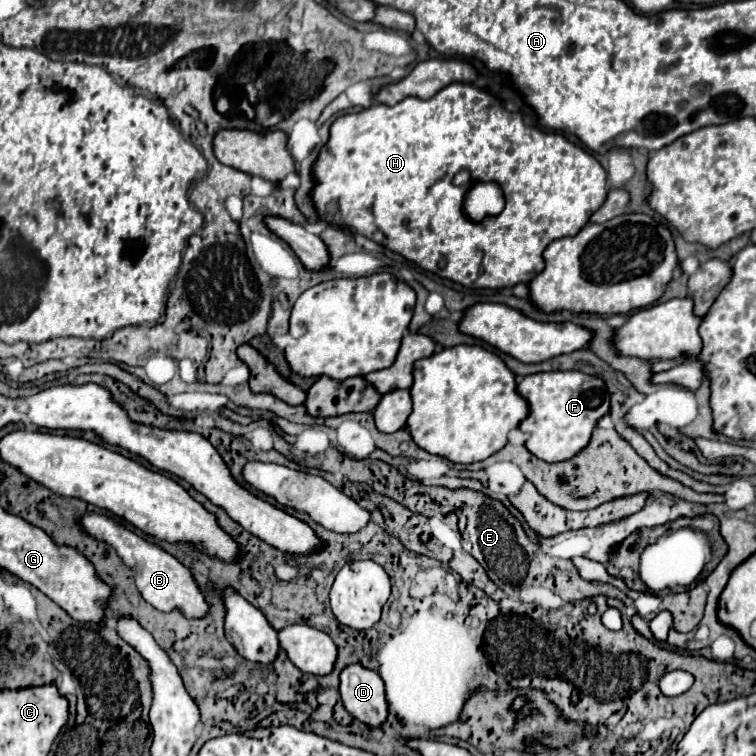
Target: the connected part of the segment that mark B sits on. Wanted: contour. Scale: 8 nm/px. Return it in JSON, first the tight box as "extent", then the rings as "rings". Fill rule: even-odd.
{"extent":[82,513,210,619],"rings":[[[90,513],[90,515],[86,515],[82,519],[82,525],[84,525],[84,529],[92,537],[96,537],[96,539],[112,545],[118,551],[118,555],[122,557],[122,561],[132,569],[134,579],[136,579],[136,587],[138,587],[140,595],[150,605],[154,605],[156,609],[160,609],[164,613],[180,609],[180,613],[184,617],[188,617],[188,619],[202,619],[202,617],[208,615],[210,605],[208,605],[204,593],[200,591],[200,587],[198,587],[196,579],[192,577],[192,573],[188,571],[188,567],[184,567],[174,555],[170,555],[168,551],[164,551],[156,543],[150,543],[144,537],[140,537],[140,535],[136,535],[136,533],[120,527],[116,521],[112,521],[106,515],[94,515],[94,513]]]}

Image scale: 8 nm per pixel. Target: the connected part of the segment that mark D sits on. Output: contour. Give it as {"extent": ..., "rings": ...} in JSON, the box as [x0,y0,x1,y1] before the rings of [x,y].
{"extent":[340,665,388,727],"rings":[[[348,665],[340,673],[340,695],[346,711],[368,727],[382,727],[388,719],[384,681],[362,665]]]}

